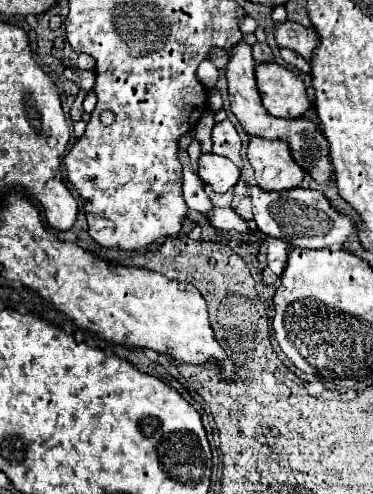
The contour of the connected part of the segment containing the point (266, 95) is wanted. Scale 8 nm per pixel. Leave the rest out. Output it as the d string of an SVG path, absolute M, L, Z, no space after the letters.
M267 62L267 64L257 64L255 76L263 106L271 116L295 120L303 116L311 106L303 80L291 70Z

